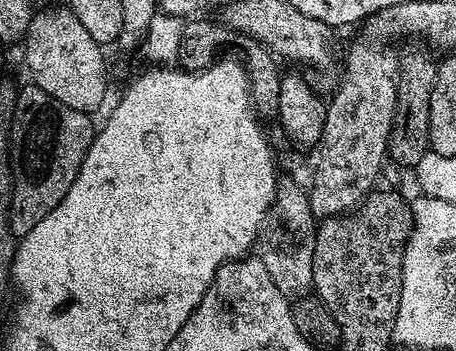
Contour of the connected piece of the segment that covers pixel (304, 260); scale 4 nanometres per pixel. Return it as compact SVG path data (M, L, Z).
M286 175L279 176L278 189L274 193L274 203L268 214L268 228L261 234L256 249L260 254L272 283L280 290L280 295L288 299L305 297L313 290L312 255L313 239L316 232L316 218L310 209L310 194Z

